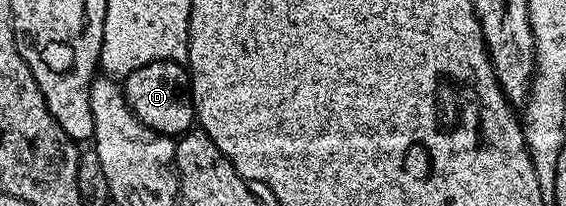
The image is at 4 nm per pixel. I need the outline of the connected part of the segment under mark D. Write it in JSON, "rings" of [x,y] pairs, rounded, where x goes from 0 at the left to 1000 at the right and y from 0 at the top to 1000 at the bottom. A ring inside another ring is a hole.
{"rings":[[[284,291],[247,320],[247,340],[233,340],[233,359],[223,374],[219,442],[223,500],[240,553],[240,573],[247,573],[247,592],[254,592],[269,631],[288,641],[302,670],[337,636],[346,568],[332,422],[332,350],[323,316],[306,311],[302,291]]]}

